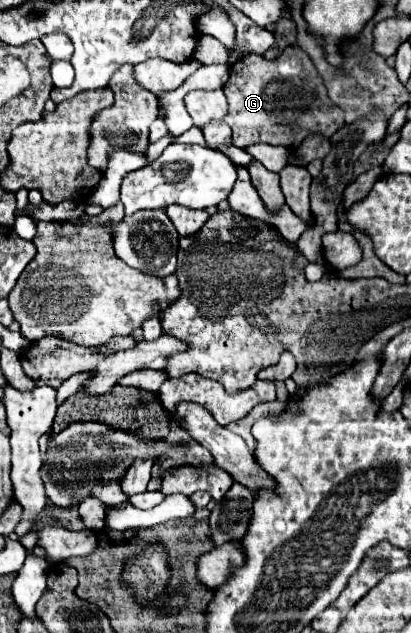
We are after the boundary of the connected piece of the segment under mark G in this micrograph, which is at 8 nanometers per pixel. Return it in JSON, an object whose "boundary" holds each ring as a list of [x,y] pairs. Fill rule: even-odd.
{"boundary":[[[286,47],[276,61],[260,55],[244,55],[230,67],[230,79],[222,89],[230,107],[224,121],[232,129],[236,147],[268,143],[296,151],[308,135],[330,137],[344,125],[342,109],[328,99],[314,63],[298,47]]]}

